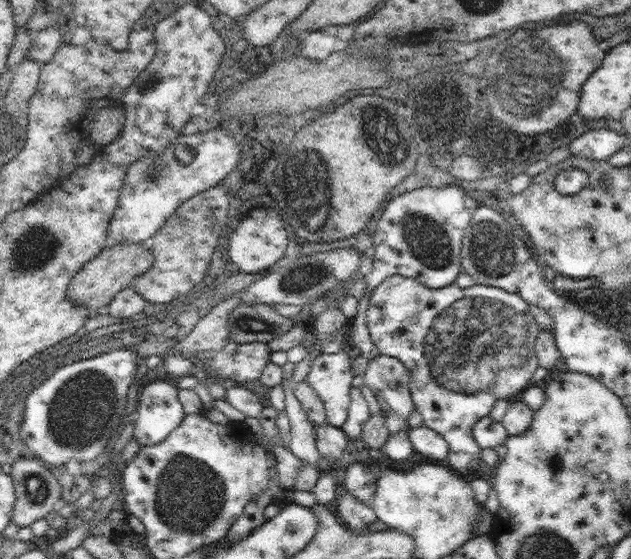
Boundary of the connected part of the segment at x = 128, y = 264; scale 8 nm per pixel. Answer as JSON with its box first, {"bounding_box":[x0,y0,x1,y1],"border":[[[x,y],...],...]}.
{"bounding_box":[67,242,154,313],"border":[[[123,242],[121,244],[106,246],[100,254],[85,263],[71,279],[67,289],[67,296],[77,302],[77,305],[85,305],[92,313],[102,305],[108,305],[123,288],[129,286],[139,275],[145,273],[153,266],[154,254],[150,251],[148,243]]]}

